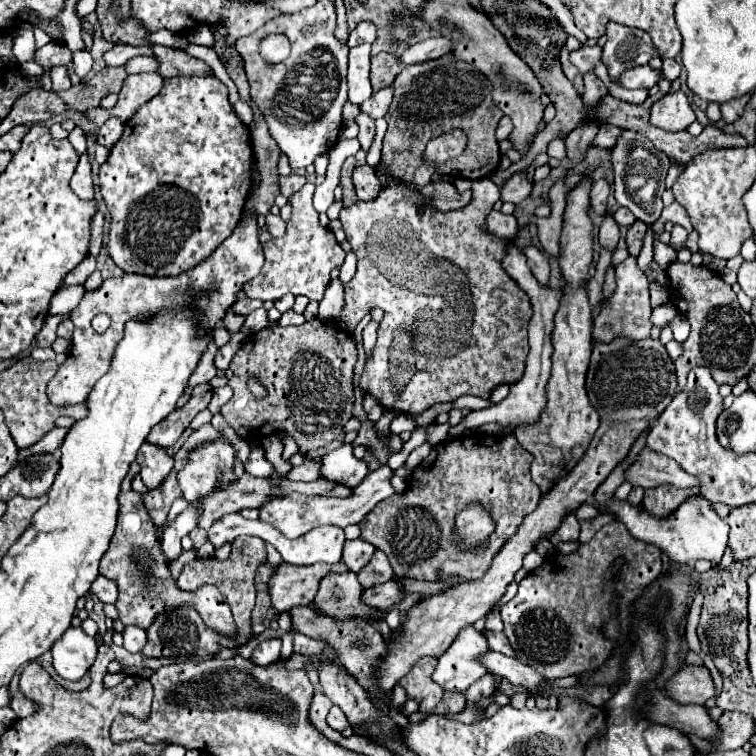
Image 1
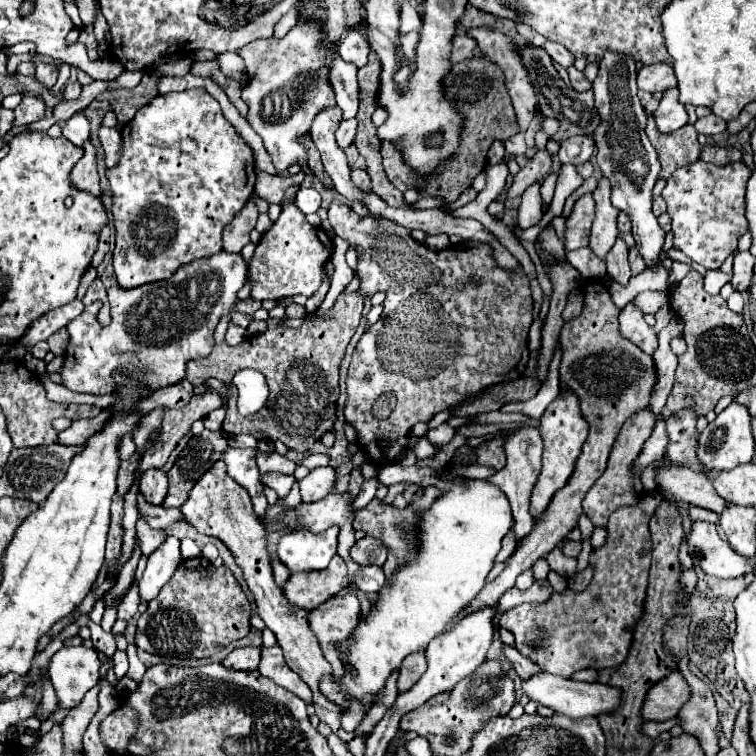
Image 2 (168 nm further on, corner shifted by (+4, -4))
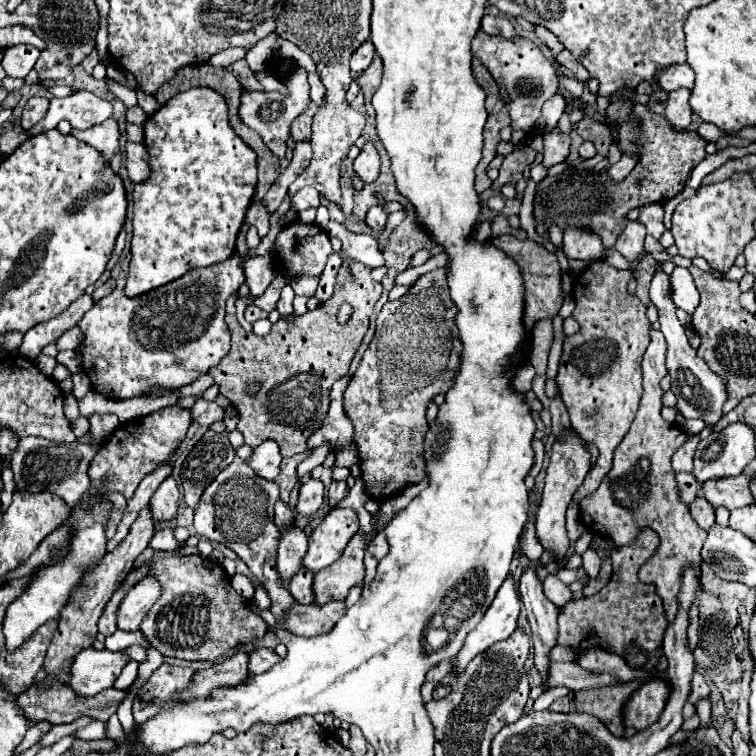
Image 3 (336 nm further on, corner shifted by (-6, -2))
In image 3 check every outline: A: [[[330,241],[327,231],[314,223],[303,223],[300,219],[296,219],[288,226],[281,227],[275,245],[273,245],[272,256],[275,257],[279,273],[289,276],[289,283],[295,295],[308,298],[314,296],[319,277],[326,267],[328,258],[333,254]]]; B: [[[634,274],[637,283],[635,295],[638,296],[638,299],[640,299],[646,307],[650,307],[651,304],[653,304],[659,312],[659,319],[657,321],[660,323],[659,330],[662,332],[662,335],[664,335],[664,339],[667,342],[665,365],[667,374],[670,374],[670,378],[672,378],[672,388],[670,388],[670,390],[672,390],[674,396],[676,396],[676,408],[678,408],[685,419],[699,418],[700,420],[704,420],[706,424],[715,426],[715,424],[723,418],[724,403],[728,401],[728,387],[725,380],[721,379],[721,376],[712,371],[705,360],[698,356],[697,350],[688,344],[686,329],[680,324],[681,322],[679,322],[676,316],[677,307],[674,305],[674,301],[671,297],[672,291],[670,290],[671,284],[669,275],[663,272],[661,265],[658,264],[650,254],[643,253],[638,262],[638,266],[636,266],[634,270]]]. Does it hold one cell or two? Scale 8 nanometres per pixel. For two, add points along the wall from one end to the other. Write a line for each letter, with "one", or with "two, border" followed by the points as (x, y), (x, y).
A: two, border (318, 277), (297, 275), (289, 279)
B: two, border (658, 264), (652, 274), (648, 289), (649, 299), (652, 303)

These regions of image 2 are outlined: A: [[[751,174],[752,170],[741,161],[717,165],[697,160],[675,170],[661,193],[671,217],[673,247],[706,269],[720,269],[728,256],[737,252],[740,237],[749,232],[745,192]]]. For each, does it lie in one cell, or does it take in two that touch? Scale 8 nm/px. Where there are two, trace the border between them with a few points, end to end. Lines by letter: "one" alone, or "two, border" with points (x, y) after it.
A: one

